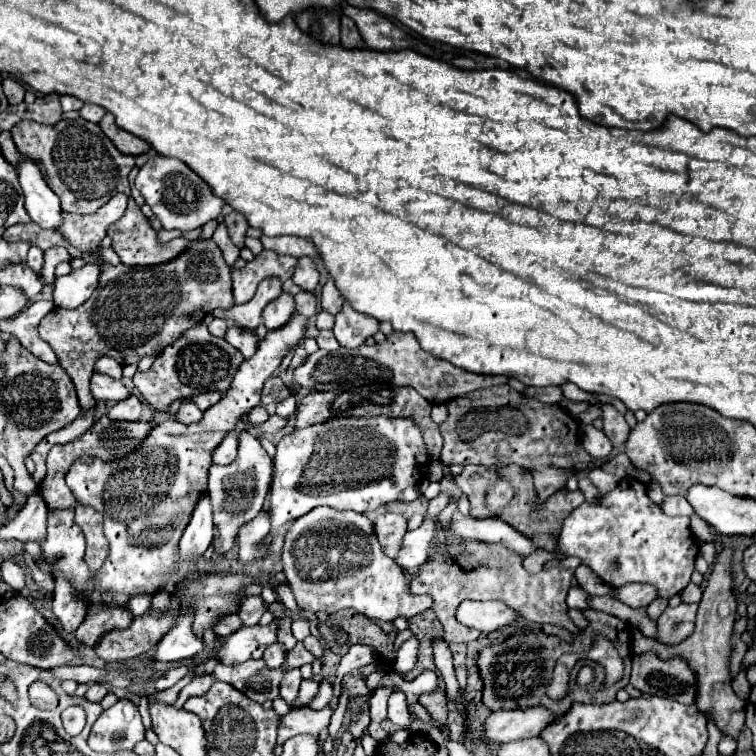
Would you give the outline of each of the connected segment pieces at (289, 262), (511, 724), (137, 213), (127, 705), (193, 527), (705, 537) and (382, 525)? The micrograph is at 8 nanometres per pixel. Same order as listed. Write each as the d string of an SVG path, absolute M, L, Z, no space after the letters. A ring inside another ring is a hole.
M263 250L251 262L247 262L245 268L233 270L235 304L249 302L249 298L255 294L257 284L267 276L279 276L281 280L293 276L295 264L297 264L295 256L283 256L283 254L273 254L271 250Z
M529 708L529 710L499 710L491 712L483 722L483 740L485 742L515 742L521 738L539 736L539 732L555 722L559 716L551 714L545 708Z
M129 198L129 206L127 206L123 218L119 218L115 224L111 224L107 228L107 236L111 238L111 242L113 242L111 248L117 252L121 262L129 264L129 266L147 266L147 264L169 262L169 260L173 260L177 254L181 254L187 248L187 240L185 238L175 238L171 242L159 242L157 232L151 228L149 220L143 216L141 208L133 202L133 198Z
M119 700L93 724L89 734L89 746L97 752L133 750L133 746L145 738L145 726L141 714L131 700Z
M201 494L199 502L195 504L195 510L191 514L191 522L183 530L181 542L179 542L179 554L185 558L197 558L201 556L213 538L213 520L211 520L211 502L209 494Z
M697 514L691 516L691 530L701 542L715 542L715 536L711 534L711 526L703 522L703 518L699 518Z
M381 514L373 520L373 526L385 554L395 558L399 554L399 542L407 532L407 518L401 514Z

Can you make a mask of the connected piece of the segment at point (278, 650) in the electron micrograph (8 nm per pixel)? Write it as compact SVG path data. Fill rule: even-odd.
M273 642L271 646L267 646L265 654L263 654L263 660L267 662L269 668L279 668L285 660L285 648L281 642Z

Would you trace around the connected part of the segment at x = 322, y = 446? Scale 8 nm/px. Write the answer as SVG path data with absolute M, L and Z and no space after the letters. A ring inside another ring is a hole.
M339 416L329 418L327 422L315 424L313 432L289 432L277 444L275 454L275 472L271 484L271 524L273 528L291 522L317 506L329 506L335 510L353 510L353 512L373 512L381 504L395 502L399 494L407 488L417 488L423 476L429 470L429 454L425 446L423 432L415 426L413 418L387 418L387 416L369 416L369 418L351 418Z

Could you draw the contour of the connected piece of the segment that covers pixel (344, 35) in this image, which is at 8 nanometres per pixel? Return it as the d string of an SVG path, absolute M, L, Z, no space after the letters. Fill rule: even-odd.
M341 16L341 46L343 48L363 48L361 34L355 22L347 16Z

